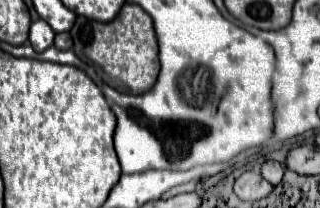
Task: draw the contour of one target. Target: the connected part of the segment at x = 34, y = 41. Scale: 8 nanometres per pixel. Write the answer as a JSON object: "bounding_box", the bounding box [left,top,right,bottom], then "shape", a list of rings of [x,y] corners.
{"bounding_box":[29,20,55,52],"shape":[[[37,20],[31,24],[31,32],[29,32],[29,42],[33,46],[33,50],[43,52],[45,48],[53,46],[53,38],[55,32],[51,30],[51,26],[45,20]]]}

